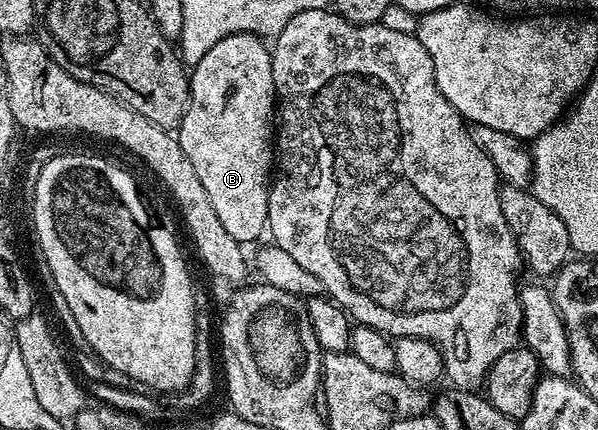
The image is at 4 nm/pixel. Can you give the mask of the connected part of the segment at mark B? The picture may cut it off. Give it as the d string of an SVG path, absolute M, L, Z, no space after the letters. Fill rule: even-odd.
M232 33L219 39L219 43L215 43L215 47L211 47L211 51L207 51L207 55L203 55L203 59L199 59L199 63L192 66L189 78L189 106L175 136L177 142L183 147L183 155L191 159L191 167L195 167L195 172L203 183L203 191L207 191L207 199L211 199L211 207L215 207L215 215L219 215L219 223L223 223L223 227L231 234L231 239L248 243L255 240L260 233L264 234L269 219L267 207L269 206L271 170L275 165L275 94L273 92L273 55L270 46L262 38L255 33Z

